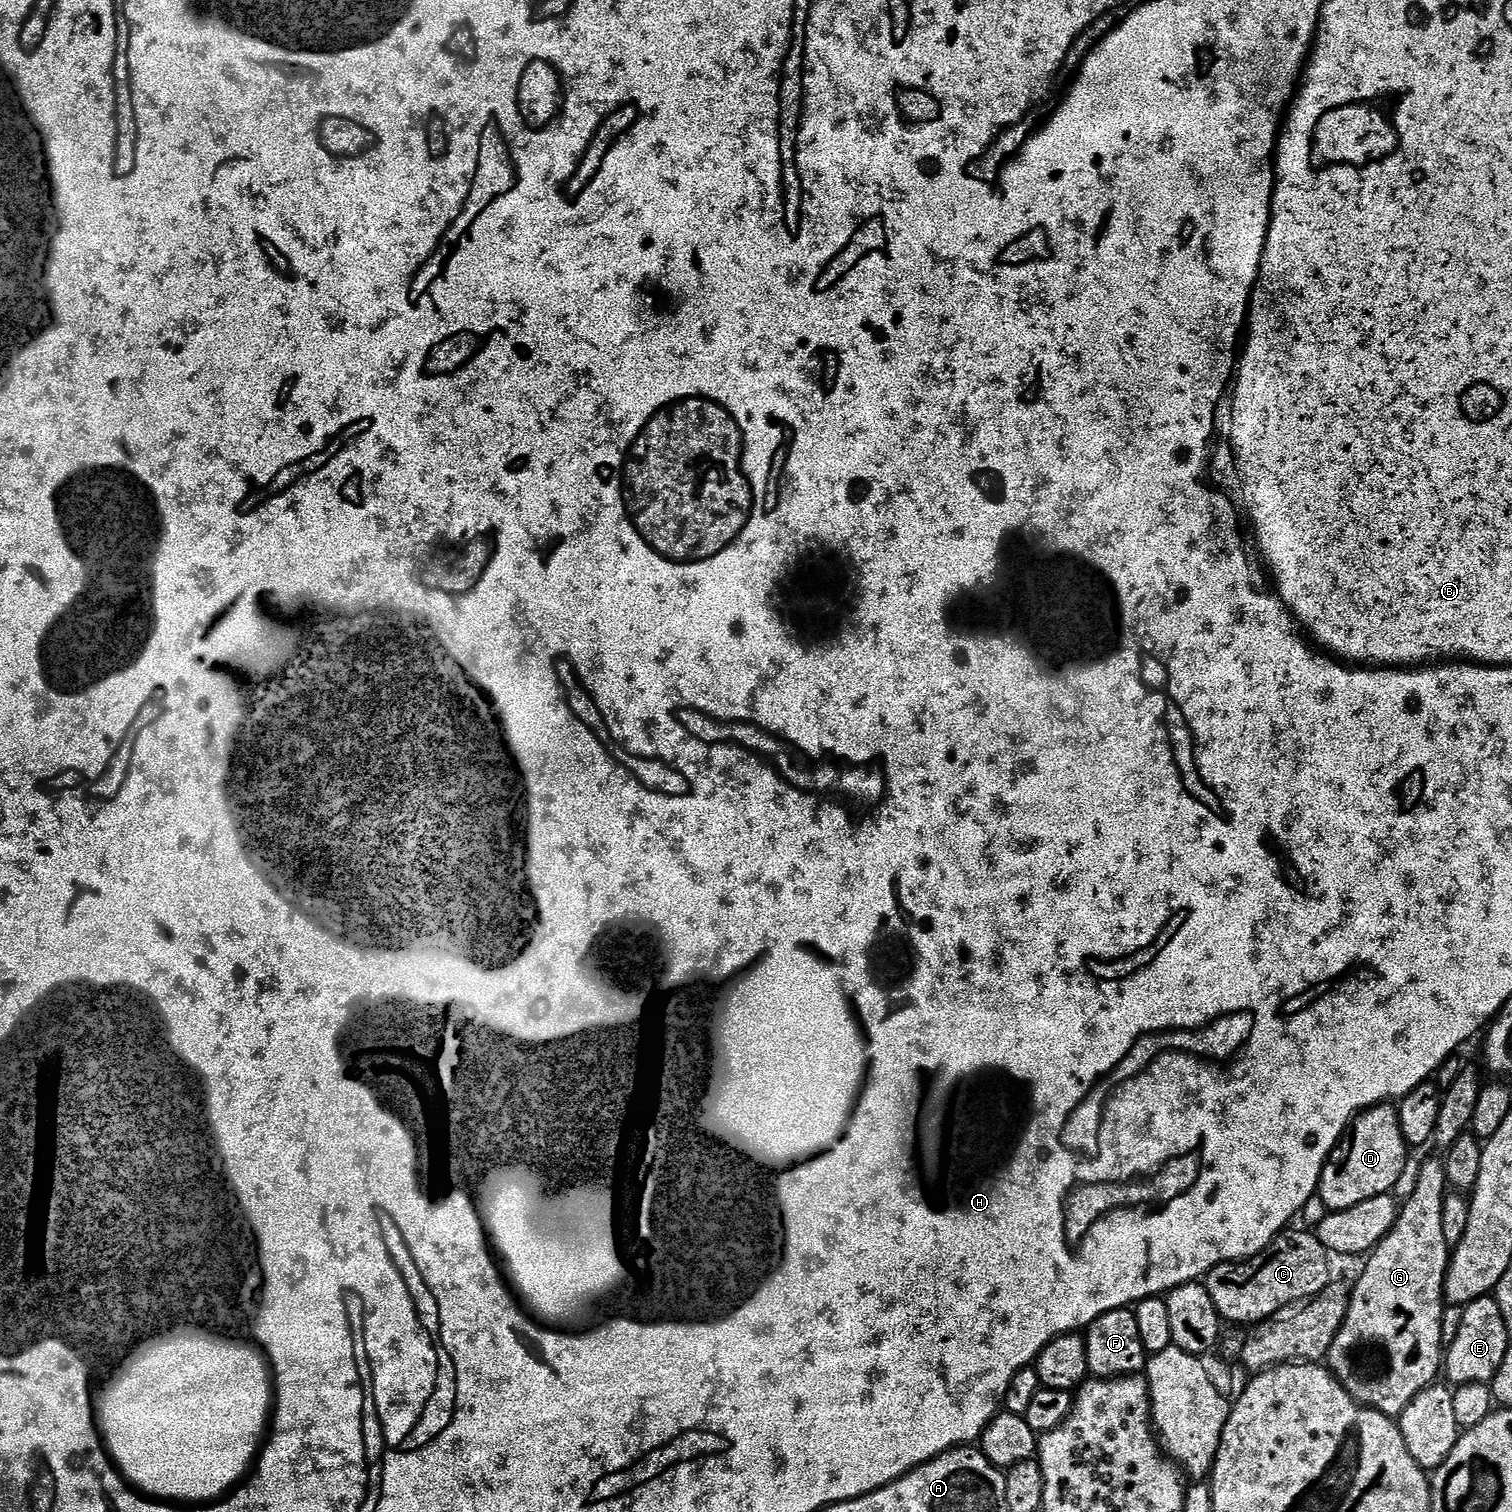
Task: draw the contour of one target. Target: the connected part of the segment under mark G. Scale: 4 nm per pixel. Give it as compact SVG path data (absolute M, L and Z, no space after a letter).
M1443 1159L1428 1160L1421 1166L1408 1201L1403 1201L1396 1225L1382 1243L1372 1249L1364 1273L1357 1278L1356 1288L1354 1284L1351 1289L1348 1313L1326 1357L1331 1371L1360 1403L1377 1408L1393 1418L1399 1417L1419 1392L1437 1383L1446 1359L1446 1345L1443 1342L1446 1307L1444 1279L1448 1273L1450 1246L1446 1242L1442 1210L1449 1188Z

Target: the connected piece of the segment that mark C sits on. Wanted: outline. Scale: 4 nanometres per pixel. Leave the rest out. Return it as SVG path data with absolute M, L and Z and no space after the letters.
M1285 1230L1272 1239L1272 1245L1256 1256L1247 1260L1238 1260L1227 1264L1219 1264L1206 1277L1208 1293L1214 1298L1214 1306L1220 1311L1221 1317L1232 1324L1248 1324L1257 1326L1279 1317L1283 1308L1291 1309L1297 1302L1307 1302L1316 1296L1333 1279L1330 1253L1320 1241L1319 1235L1312 1230L1292 1232Z

